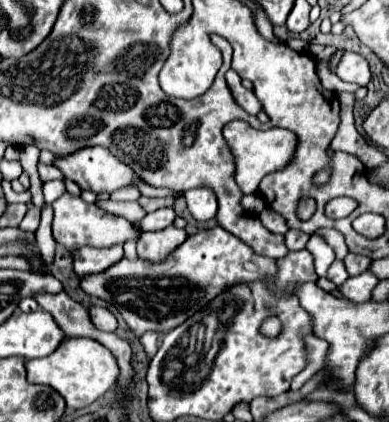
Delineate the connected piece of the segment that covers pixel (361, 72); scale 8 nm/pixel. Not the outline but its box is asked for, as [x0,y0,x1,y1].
[336,51,370,85]

